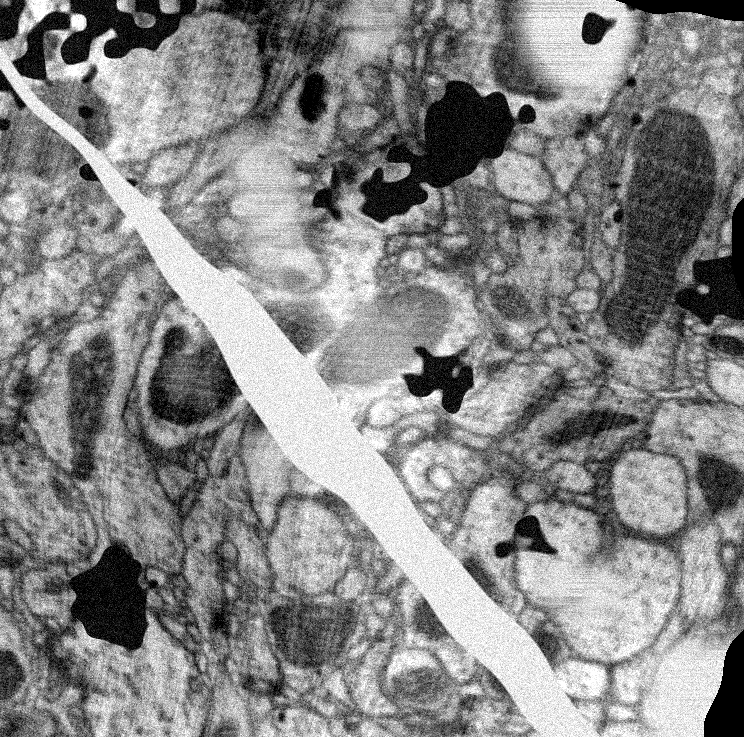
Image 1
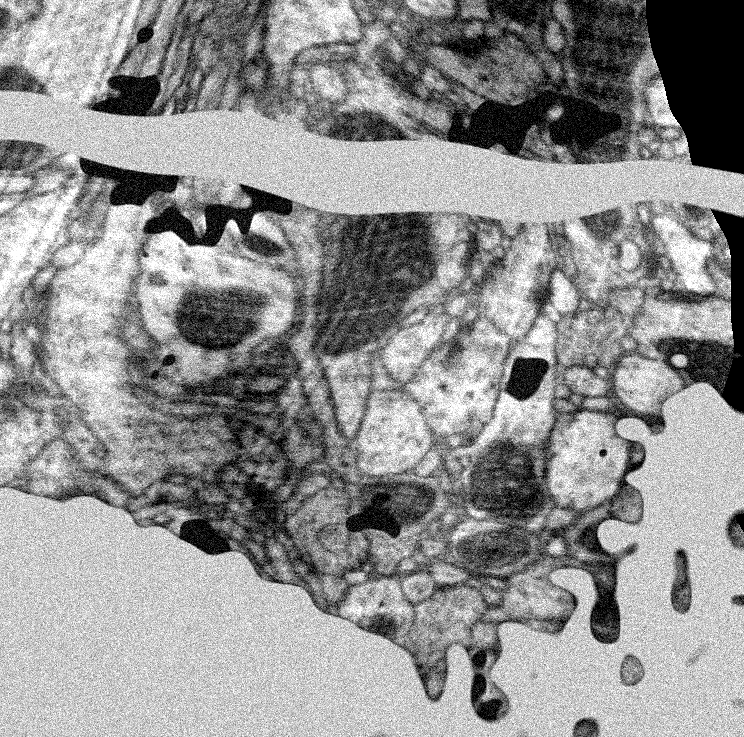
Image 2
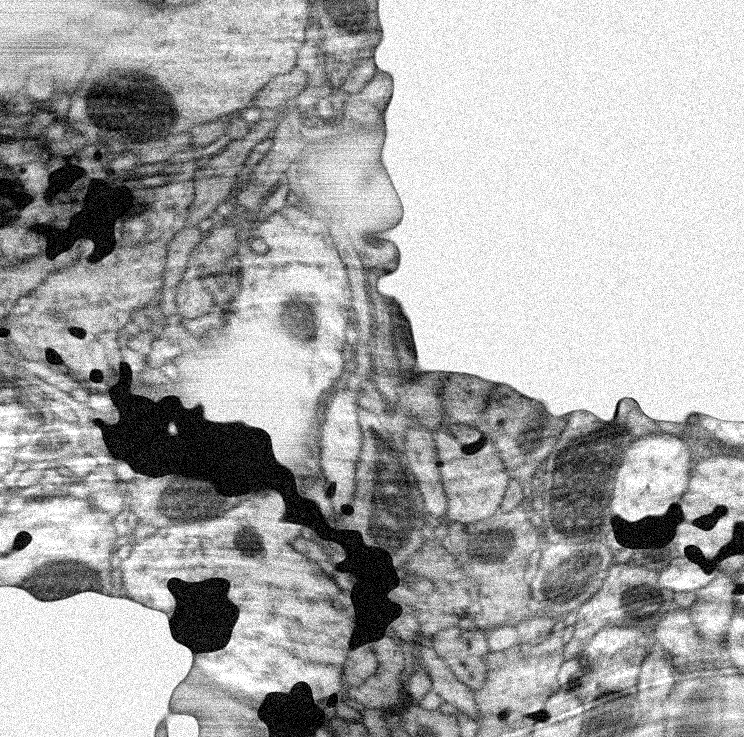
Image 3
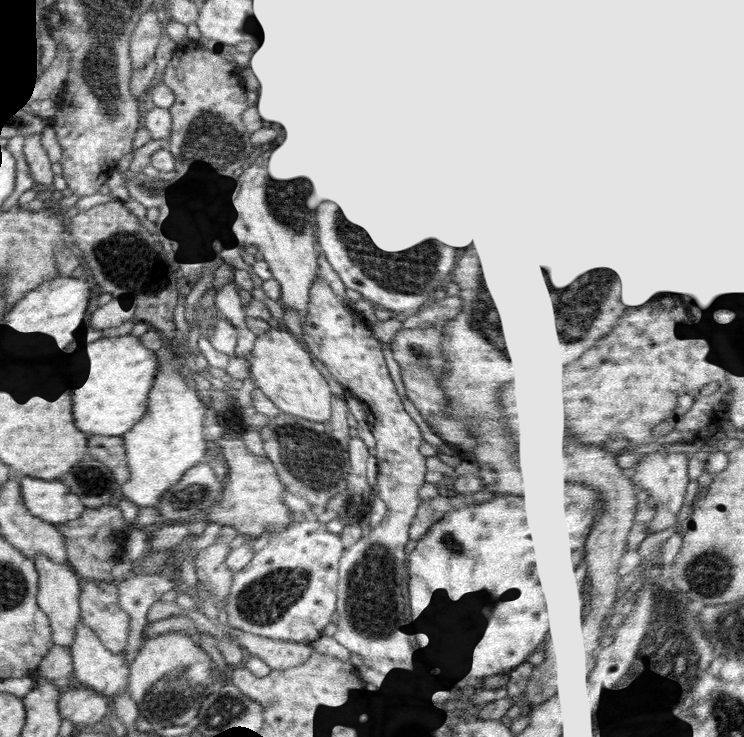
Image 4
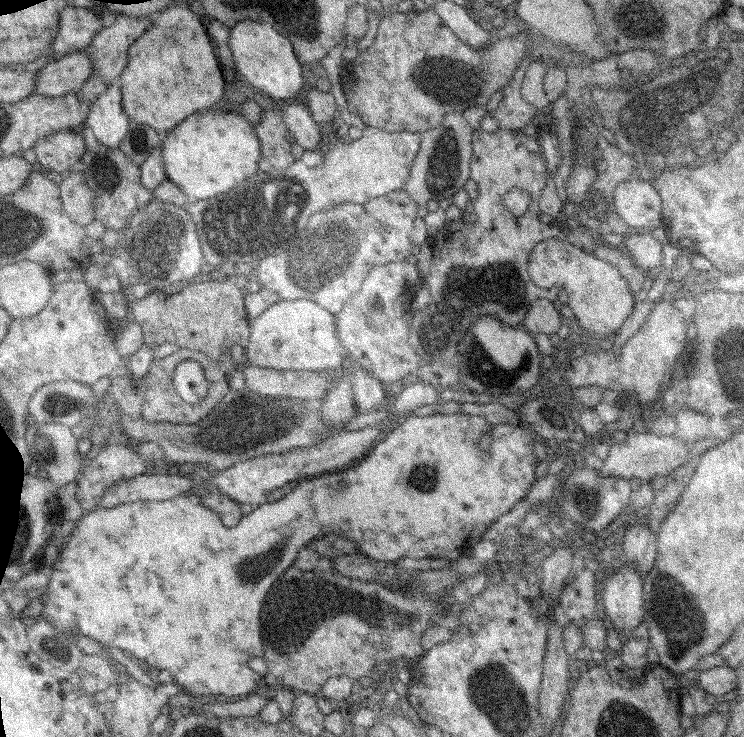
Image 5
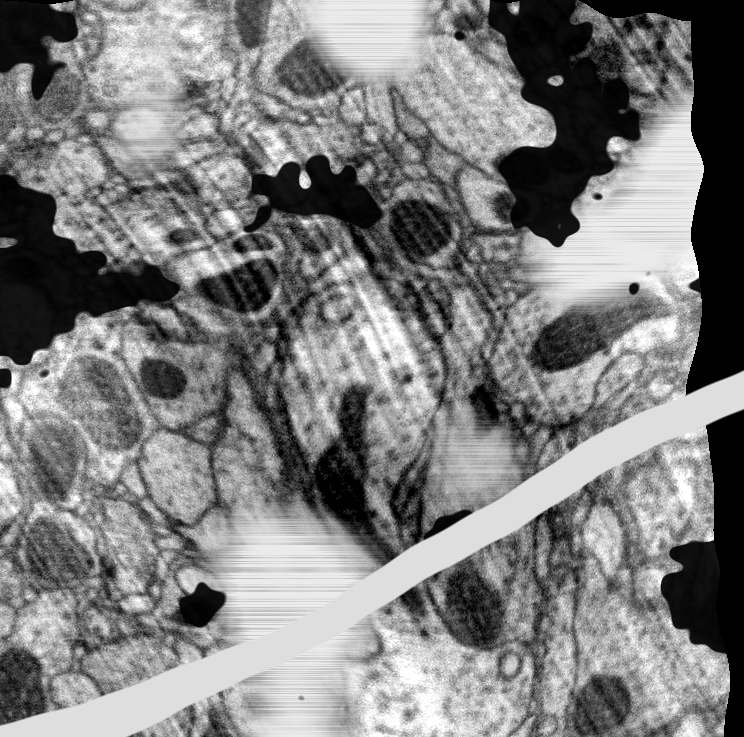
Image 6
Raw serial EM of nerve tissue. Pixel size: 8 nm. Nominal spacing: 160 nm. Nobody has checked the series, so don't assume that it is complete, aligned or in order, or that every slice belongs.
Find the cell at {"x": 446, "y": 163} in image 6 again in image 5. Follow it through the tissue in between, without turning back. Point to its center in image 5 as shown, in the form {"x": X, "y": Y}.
{"x": 640, "y": 545}

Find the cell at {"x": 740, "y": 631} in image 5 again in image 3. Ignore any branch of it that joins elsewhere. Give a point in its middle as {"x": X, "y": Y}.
{"x": 70, "y": 66}

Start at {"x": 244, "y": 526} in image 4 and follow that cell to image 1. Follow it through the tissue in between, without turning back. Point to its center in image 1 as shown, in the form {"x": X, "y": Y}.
{"x": 362, "y": 675}

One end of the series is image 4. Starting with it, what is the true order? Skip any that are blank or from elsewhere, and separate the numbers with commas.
4, 1, 2, 3, 5, 6

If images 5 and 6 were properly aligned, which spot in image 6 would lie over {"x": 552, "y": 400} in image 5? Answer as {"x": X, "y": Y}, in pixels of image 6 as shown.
{"x": 314, "y": 228}

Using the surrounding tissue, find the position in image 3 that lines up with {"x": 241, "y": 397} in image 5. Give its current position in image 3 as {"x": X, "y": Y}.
{"x": 426, "y": 536}

